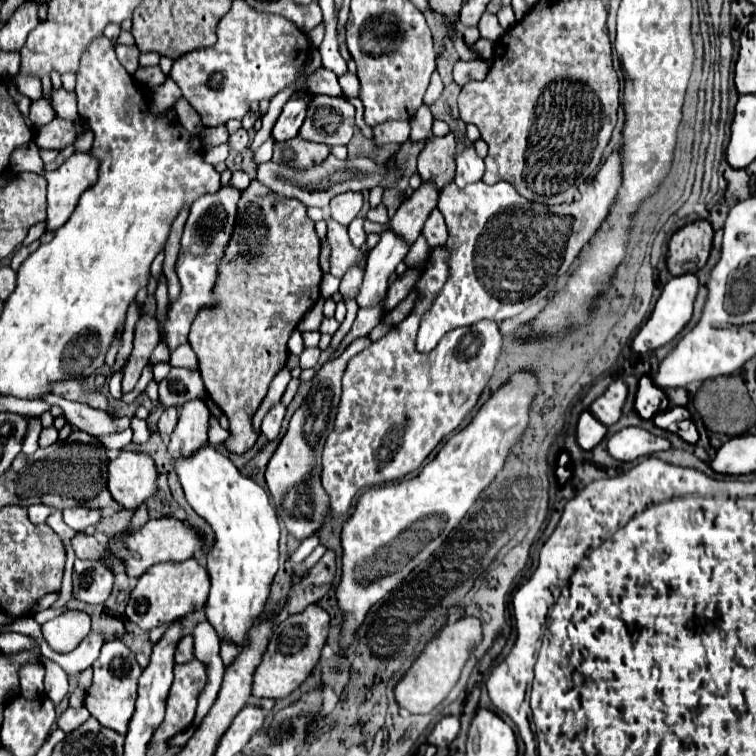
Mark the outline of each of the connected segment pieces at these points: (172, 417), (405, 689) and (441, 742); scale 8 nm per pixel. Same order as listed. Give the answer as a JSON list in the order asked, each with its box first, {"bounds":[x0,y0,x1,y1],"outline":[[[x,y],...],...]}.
[{"bounds":[158,407,178,435],"outline":[[[174,407],[164,409],[164,413],[160,417],[160,423],[158,423],[158,431],[162,435],[170,435],[176,427],[176,419],[178,419],[178,409],[174,409]]]},{"bounds":[394,617,482,713],"outline":[[[462,617],[454,623],[446,623],[438,635],[432,637],[430,643],[422,649],[418,659],[410,665],[410,669],[402,675],[402,679],[394,685],[394,699],[400,707],[410,713],[430,713],[440,701],[452,691],[458,681],[458,675],[468,661],[470,651],[482,641],[482,625],[476,617]]]},{"bounds":[428,717,460,747],"outline":[[[444,717],[436,723],[432,733],[428,735],[428,743],[436,747],[446,747],[456,739],[458,731],[460,731],[460,721],[456,717]]]}]

